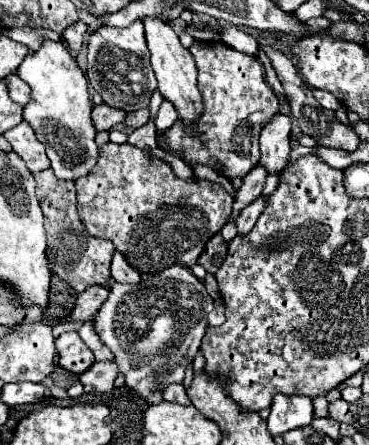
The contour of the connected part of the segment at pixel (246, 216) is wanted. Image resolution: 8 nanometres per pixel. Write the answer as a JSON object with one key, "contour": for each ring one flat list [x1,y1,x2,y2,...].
{"contour":[[259,196,253,204,249,204,249,206,241,212,241,216,237,216,235,226,237,226,237,234,239,234,239,236,245,236,245,234,251,232,251,228,253,228,255,222,257,222,257,216,261,214,261,208,265,208,265,202,267,202,267,198,261,198,261,196]]}

